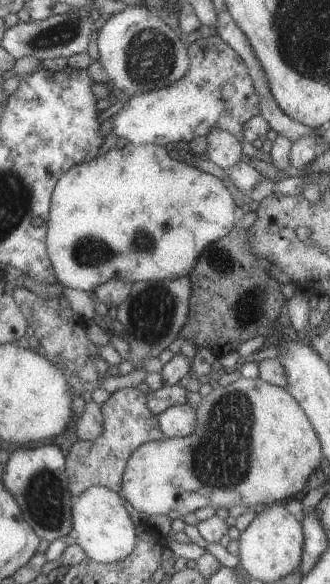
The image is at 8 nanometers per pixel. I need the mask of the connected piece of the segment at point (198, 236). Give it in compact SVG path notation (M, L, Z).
M128 143L126 146L104 152L104 154L101 154L92 162L74 166L72 170L69 170L63 176L54 193L54 206L51 210L48 242L49 251L53 258L54 266L56 266L59 280L66 287L95 291L113 279L135 283L138 281L172 280L189 276L204 249L210 243L224 238L224 235L228 234L232 228L235 228L236 219L234 218L234 210L236 210L237 206L224 182L219 180L214 174L192 166L186 159L180 161L173 160L168 152L169 147Z

